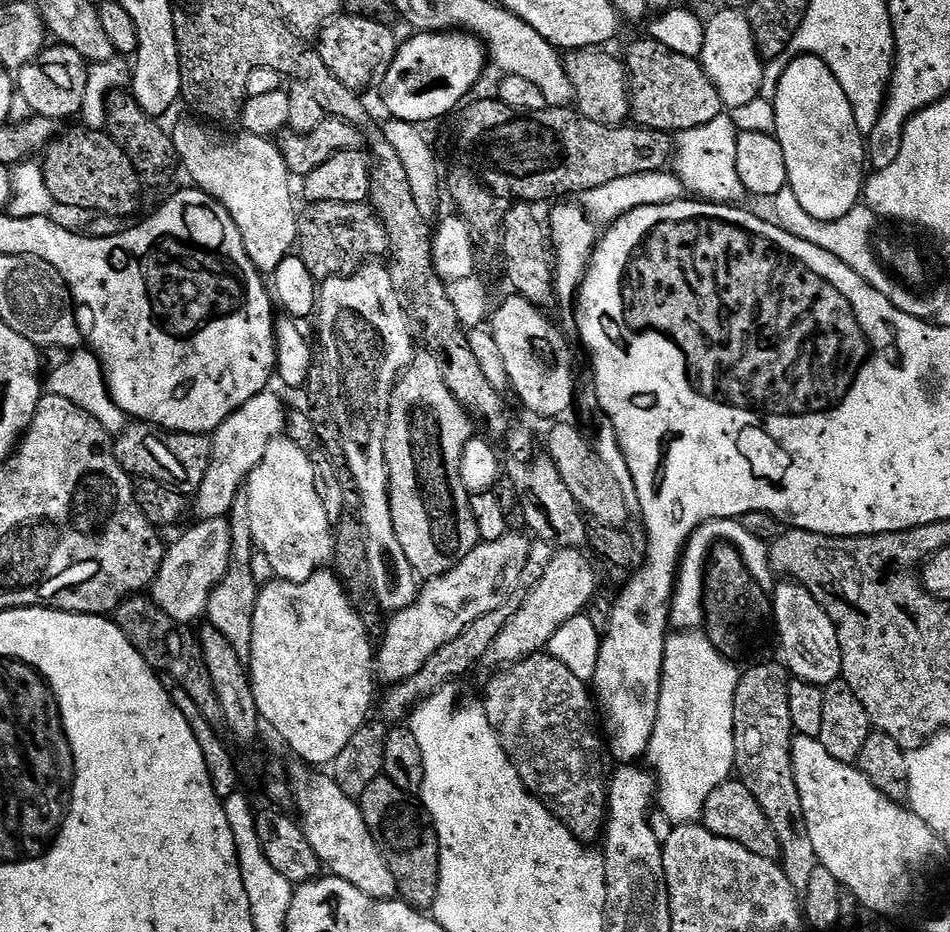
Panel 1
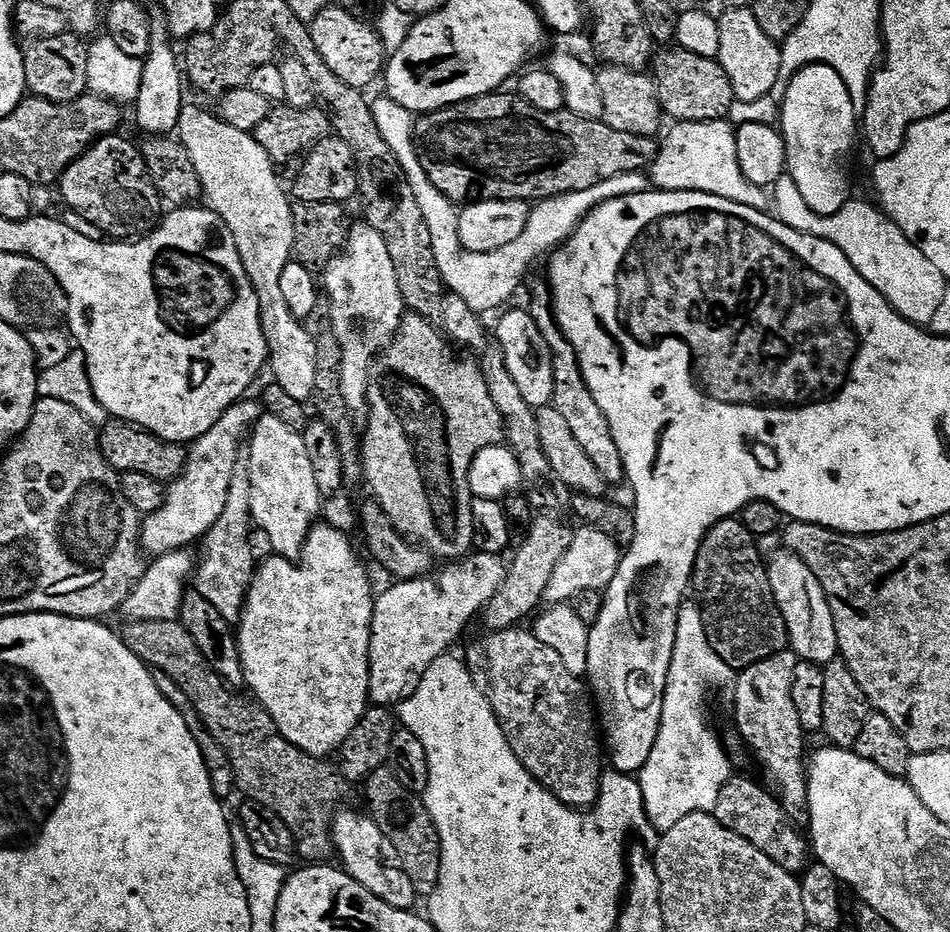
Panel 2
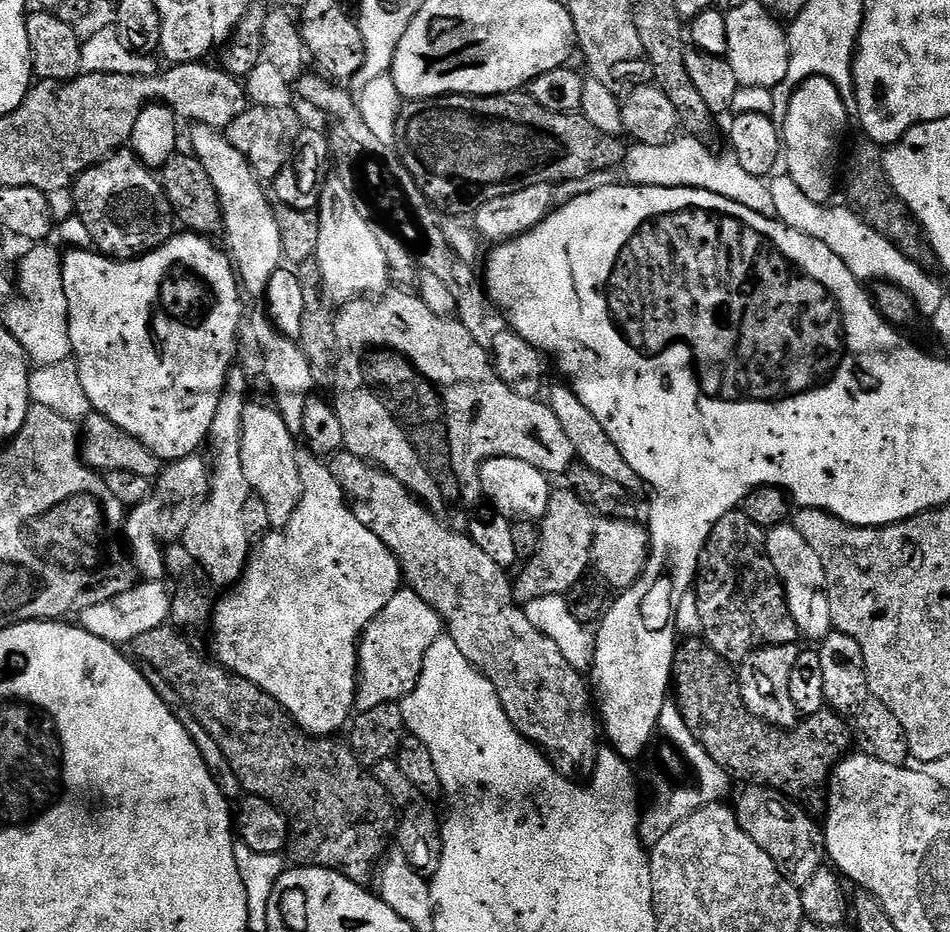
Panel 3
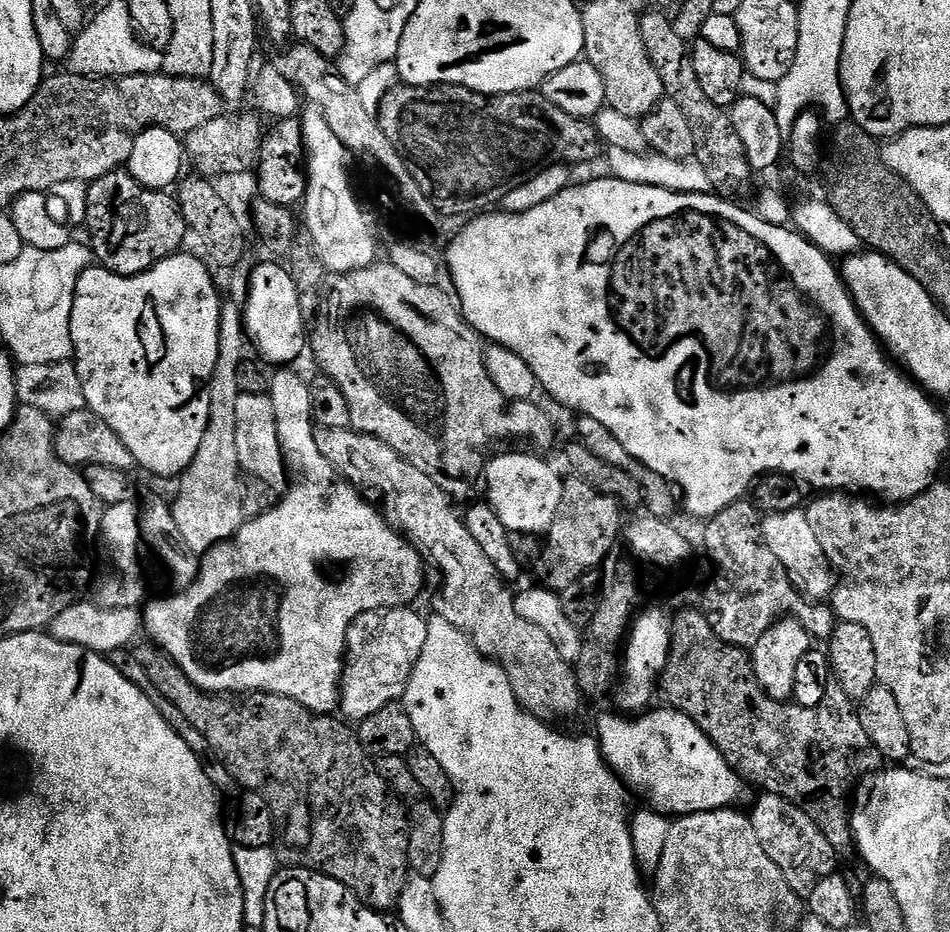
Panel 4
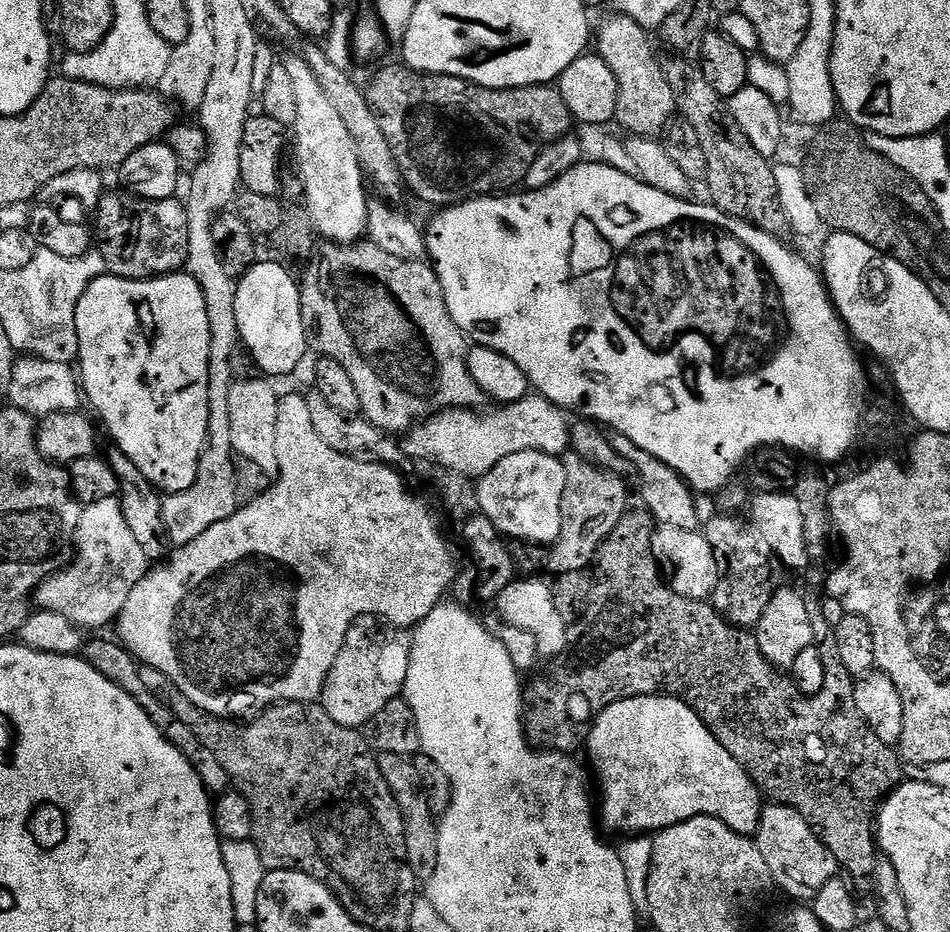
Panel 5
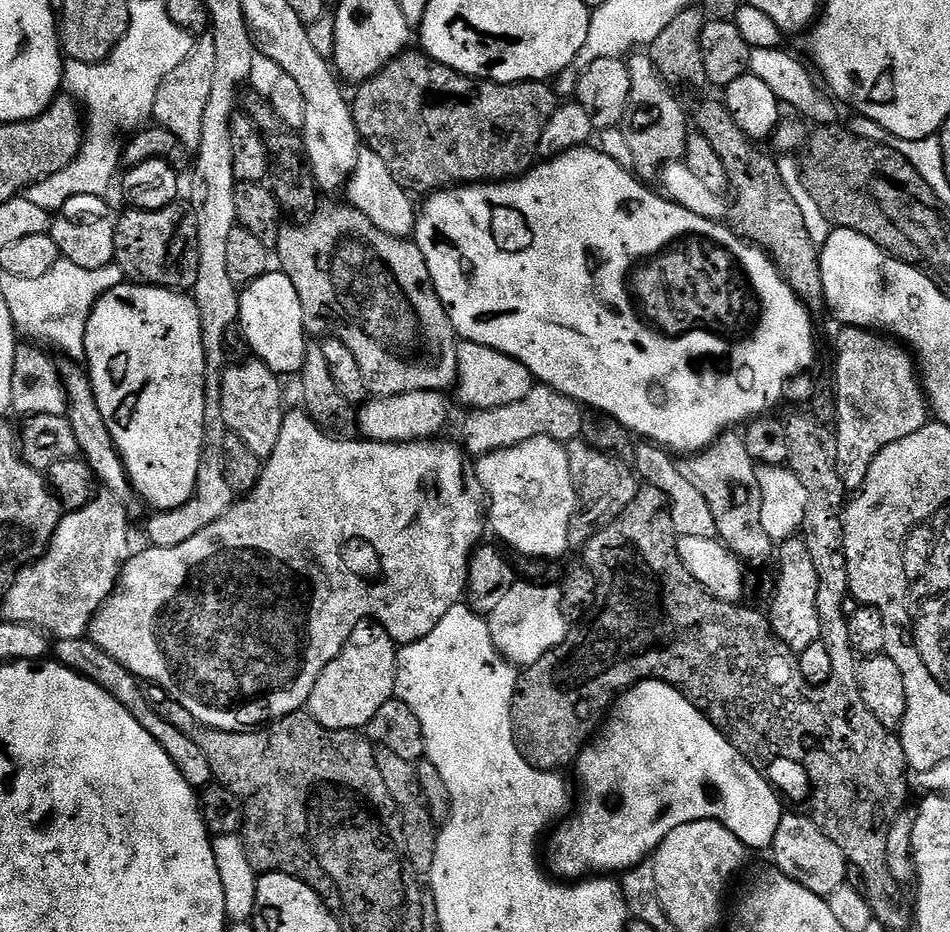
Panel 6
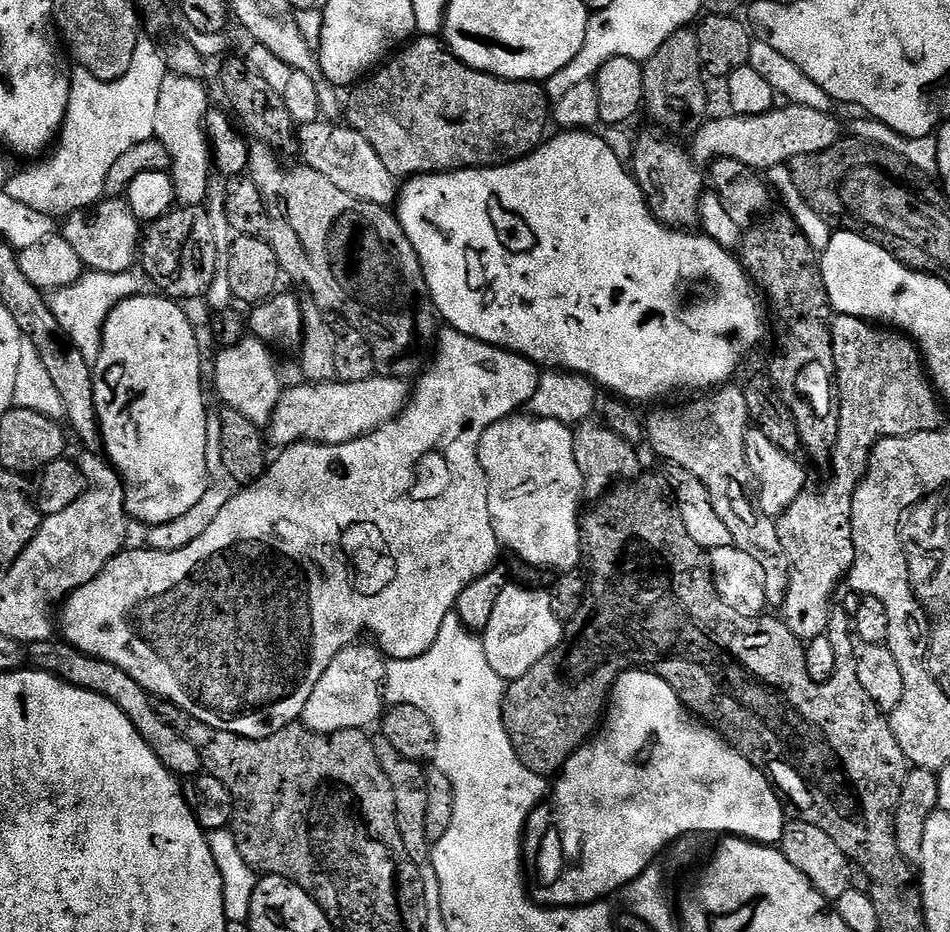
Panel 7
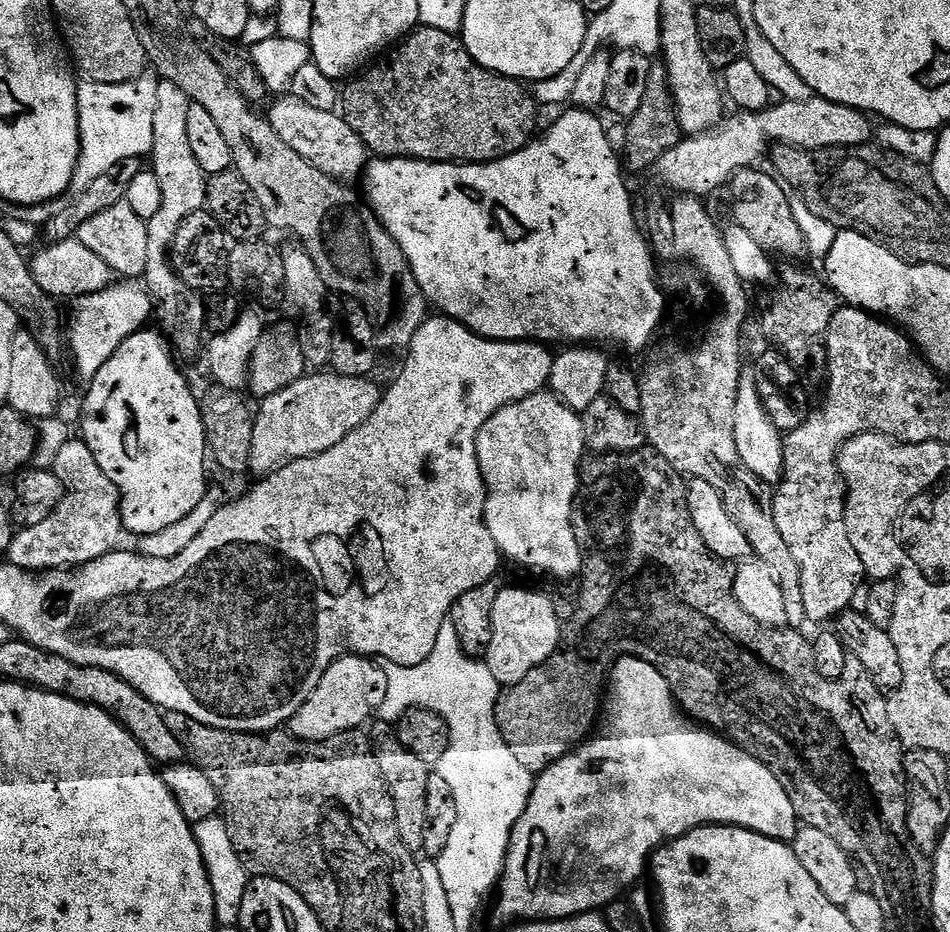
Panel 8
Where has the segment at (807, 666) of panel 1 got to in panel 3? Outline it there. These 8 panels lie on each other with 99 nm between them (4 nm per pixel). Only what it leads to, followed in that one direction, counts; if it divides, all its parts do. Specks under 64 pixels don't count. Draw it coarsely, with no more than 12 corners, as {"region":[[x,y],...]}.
{"region":[[795,523],[767,529],[768,553],[801,637],[834,631],[822,558]]}

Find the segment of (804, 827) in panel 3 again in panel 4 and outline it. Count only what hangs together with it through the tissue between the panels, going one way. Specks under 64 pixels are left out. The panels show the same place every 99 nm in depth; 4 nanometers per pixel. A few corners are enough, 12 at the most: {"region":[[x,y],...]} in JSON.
{"region":[[785,796],[750,811],[762,850],[807,897],[837,871],[819,826]]}

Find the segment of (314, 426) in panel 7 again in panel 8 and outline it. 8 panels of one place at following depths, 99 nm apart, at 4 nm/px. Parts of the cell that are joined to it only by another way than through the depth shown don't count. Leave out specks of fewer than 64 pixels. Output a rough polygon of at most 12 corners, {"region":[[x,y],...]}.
{"region":[[316,370],[263,397],[249,469],[338,446],[380,405],[367,376]]}

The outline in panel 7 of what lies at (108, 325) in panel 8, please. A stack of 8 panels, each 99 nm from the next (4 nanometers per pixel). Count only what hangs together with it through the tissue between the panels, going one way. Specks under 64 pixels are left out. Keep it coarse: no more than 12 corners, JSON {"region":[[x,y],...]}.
{"region":[[88,270],[47,297],[61,332],[96,363],[104,323],[141,291],[132,270]]}

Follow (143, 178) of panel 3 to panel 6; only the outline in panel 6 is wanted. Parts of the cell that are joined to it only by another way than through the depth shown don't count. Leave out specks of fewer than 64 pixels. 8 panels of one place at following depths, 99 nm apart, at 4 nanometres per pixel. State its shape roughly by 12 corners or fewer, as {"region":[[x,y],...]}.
{"region":[[187,203],[129,207],[115,264],[129,281],[195,289],[198,222]]}

